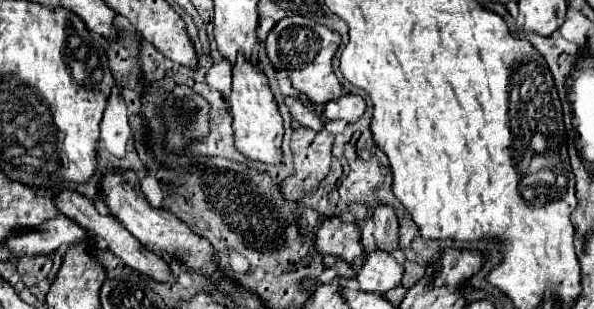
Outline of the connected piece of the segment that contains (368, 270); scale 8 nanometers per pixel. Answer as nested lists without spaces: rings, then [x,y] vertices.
[[[373,251],[365,255],[363,267],[357,271],[357,281],[361,291],[385,293],[401,283],[403,267],[389,255]]]

